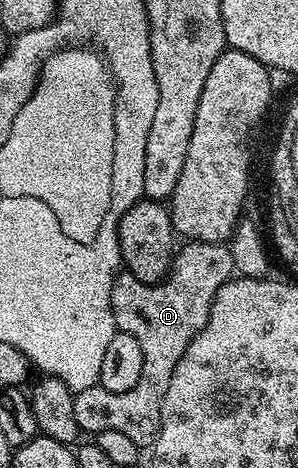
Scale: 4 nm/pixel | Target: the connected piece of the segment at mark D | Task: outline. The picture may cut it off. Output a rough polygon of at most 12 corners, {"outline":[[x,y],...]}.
{"outline":[[221,242],[178,247],[162,282],[120,272],[115,328],[145,352],[129,392],[76,397],[84,435],[154,447],[185,348],[235,265]]}

